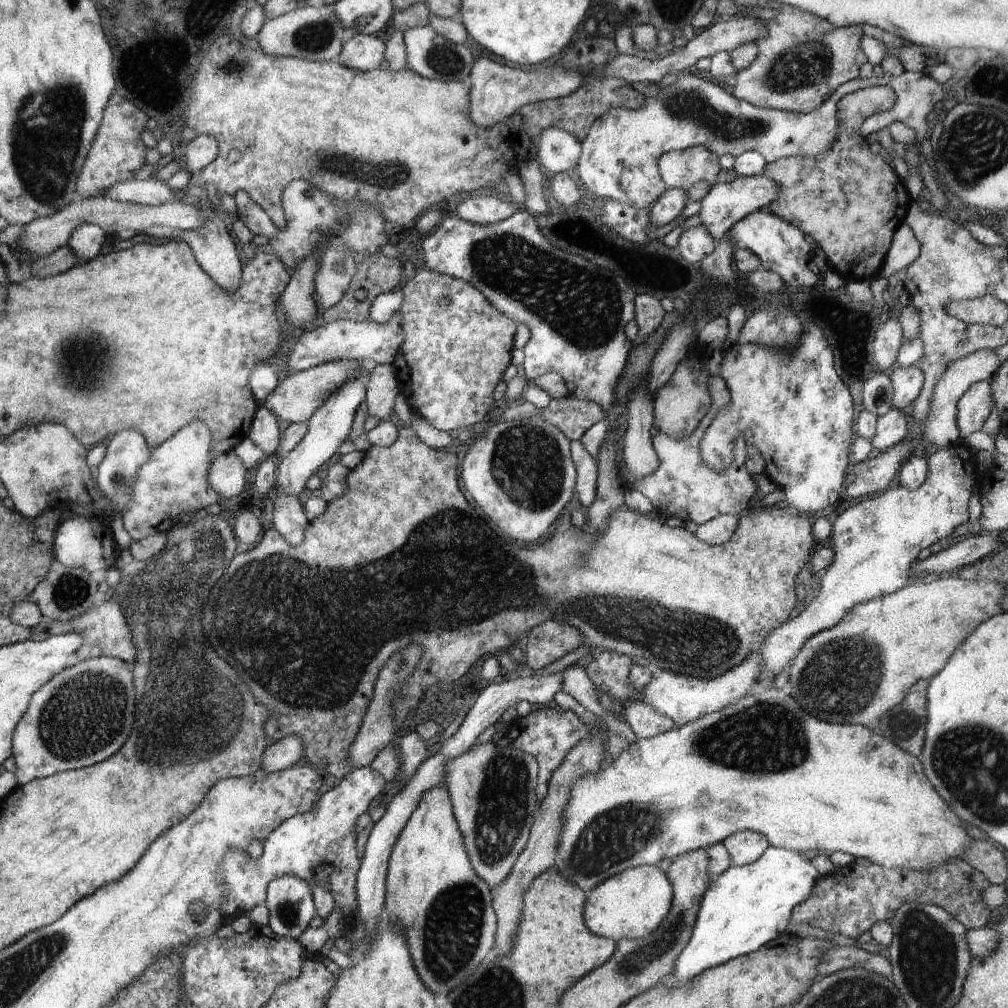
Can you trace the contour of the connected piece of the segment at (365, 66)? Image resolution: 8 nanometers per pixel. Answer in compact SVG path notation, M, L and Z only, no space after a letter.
M355 34L351 40L342 45L336 62L342 66L368 72L379 69L385 60L385 43L376 35Z

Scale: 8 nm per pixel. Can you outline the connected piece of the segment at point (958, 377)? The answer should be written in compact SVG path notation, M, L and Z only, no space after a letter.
M982 349L947 366L941 381L934 387L931 413L920 428L920 438L923 440L922 445L925 452L957 446L961 436L957 425L957 406L960 398L975 382L992 381L1002 363L994 349Z

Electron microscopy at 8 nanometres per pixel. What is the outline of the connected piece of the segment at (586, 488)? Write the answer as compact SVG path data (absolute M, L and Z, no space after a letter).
M580 440L570 442L571 457L577 468L575 484L577 504L587 509L595 497L598 476L597 459L588 454Z

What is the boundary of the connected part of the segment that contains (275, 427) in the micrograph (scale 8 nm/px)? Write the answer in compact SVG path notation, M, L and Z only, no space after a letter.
M260 405L253 416L249 438L266 454L278 453L280 424L266 405Z

